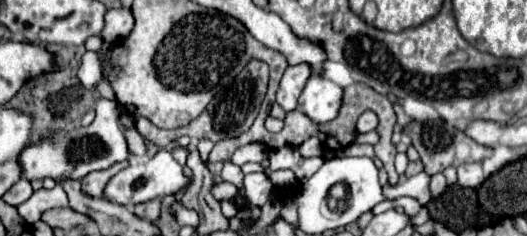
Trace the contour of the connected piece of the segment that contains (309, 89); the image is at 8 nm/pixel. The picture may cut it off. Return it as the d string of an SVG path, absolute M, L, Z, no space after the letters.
M310 75L298 99L298 111L302 111L314 123L330 123L340 113L342 95L344 91L336 83L324 77Z

